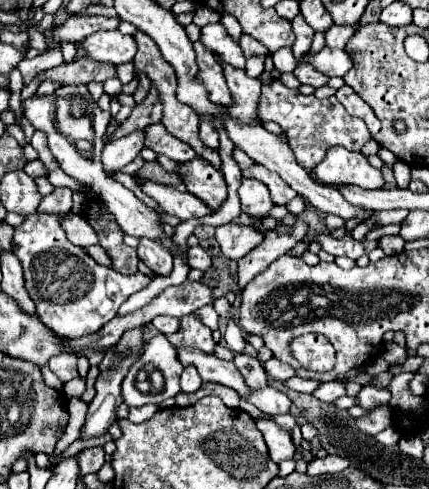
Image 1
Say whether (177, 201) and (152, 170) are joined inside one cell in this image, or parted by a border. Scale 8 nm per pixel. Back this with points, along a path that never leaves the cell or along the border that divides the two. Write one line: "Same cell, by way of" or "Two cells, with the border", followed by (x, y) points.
Two cells, with the border (136, 175), (138, 177), (144, 178), (146, 181), (160, 182), (161, 184), (174, 186), (179, 190), (186, 191)

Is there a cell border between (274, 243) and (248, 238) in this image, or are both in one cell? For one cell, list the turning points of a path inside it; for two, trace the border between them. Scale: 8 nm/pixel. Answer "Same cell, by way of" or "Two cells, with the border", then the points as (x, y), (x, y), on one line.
Two cells, with the border (237, 262), (265, 240), (264, 234)

